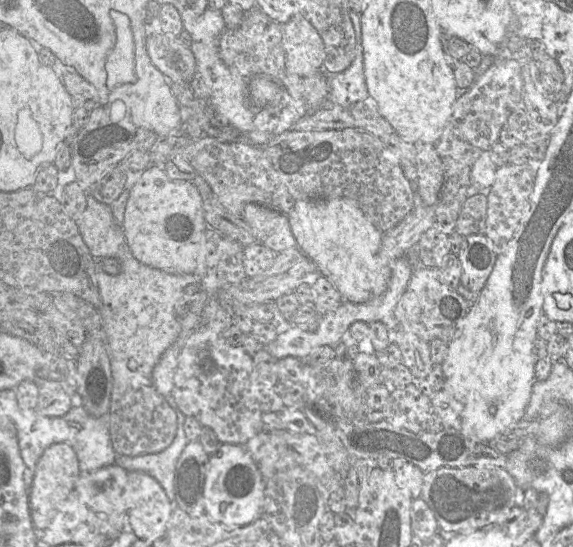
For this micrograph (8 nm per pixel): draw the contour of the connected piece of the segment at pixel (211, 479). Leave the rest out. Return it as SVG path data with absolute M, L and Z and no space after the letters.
M221 444L210 455L204 482L204 514L225 530L245 526L261 515L264 499L265 480L244 446Z

